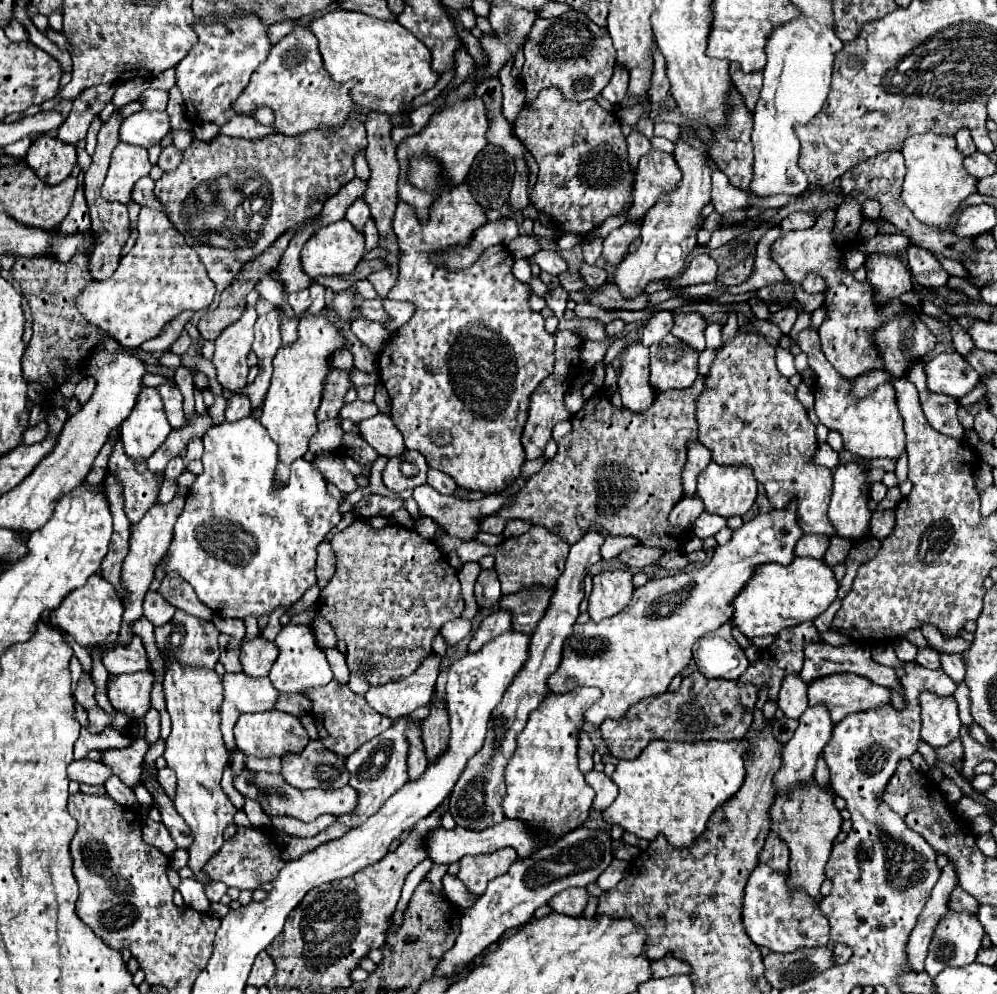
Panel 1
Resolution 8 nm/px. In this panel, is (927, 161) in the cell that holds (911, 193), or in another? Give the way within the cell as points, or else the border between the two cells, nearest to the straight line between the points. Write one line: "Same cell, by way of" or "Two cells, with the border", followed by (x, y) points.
Same cell, by way of (918, 177)

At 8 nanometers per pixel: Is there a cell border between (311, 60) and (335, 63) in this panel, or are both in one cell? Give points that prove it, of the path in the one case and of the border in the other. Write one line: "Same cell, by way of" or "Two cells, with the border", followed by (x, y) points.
Two cells, with the border (309, 27), (318, 39), (319, 51), (328, 74), (339, 83), (345, 83), (351, 79), (358, 80), (357, 86), (354, 86), (351, 91), (352, 99)

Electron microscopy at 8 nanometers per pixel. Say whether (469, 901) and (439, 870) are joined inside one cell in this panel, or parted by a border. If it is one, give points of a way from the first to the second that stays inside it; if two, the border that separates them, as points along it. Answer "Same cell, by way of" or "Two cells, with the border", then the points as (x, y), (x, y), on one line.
Two cells, with the border (443, 891), (443, 877), (448, 873)

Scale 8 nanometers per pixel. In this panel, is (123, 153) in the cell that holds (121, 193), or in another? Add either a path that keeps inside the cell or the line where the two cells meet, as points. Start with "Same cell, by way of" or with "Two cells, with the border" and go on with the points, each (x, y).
Same cell, by way of (126, 173)

